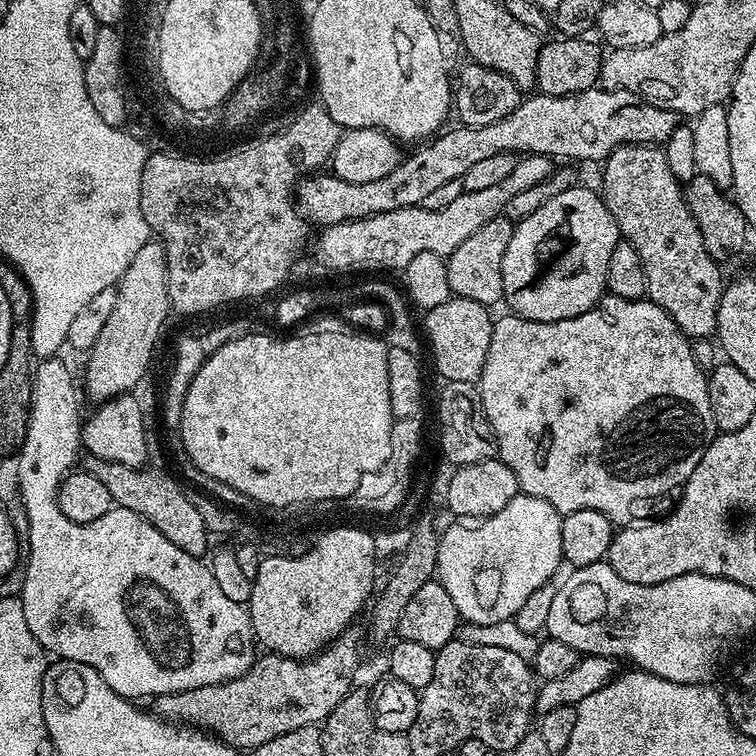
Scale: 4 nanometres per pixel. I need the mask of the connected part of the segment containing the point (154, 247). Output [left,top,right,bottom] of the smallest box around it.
[82,238,170,402]

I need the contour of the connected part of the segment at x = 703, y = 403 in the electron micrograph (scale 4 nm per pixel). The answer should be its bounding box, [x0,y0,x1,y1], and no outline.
[478,294,718,526]

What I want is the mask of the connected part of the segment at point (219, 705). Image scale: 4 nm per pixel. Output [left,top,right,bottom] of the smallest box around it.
[155,628,362,750]

